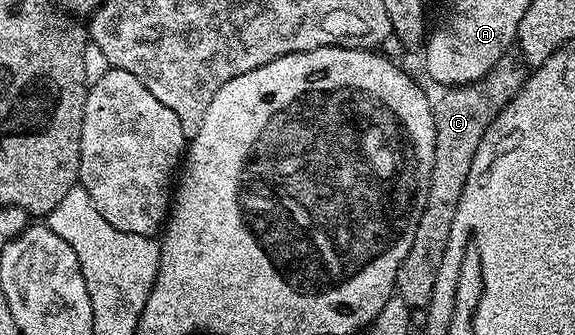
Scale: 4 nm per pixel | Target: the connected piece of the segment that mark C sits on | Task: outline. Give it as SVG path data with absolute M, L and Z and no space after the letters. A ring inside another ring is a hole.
M507 54L476 82L456 84L445 89L439 100L433 101L436 150L432 162L432 178L428 186L428 198L424 202L424 214L416 222L416 234L412 234L412 246L396 270L394 291L409 308L426 308L432 290L436 290L436 278L447 263L446 251L452 248L452 218L456 218L456 206L460 194L464 194L464 182L468 182L468 170L472 170L472 158L476 158L476 146L484 138L484 130L492 126L496 114L516 98L524 86L528 68L517 55Z

